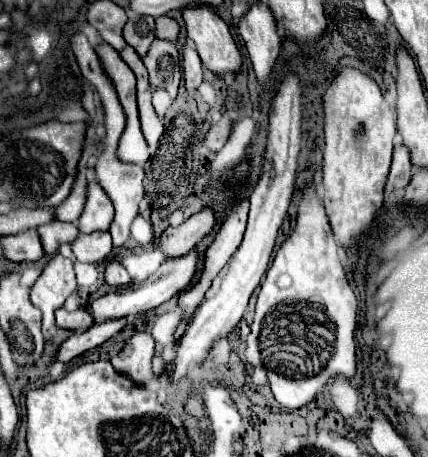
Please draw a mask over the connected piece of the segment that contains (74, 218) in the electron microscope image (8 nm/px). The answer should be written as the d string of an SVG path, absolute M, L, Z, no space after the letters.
M80 169L80 175L72 187L72 195L68 195L68 199L56 207L56 219L60 221L70 221L70 223L78 223L82 211L84 211L84 205L86 205L86 195L88 195L88 189L86 189L86 177L84 177L84 171Z

